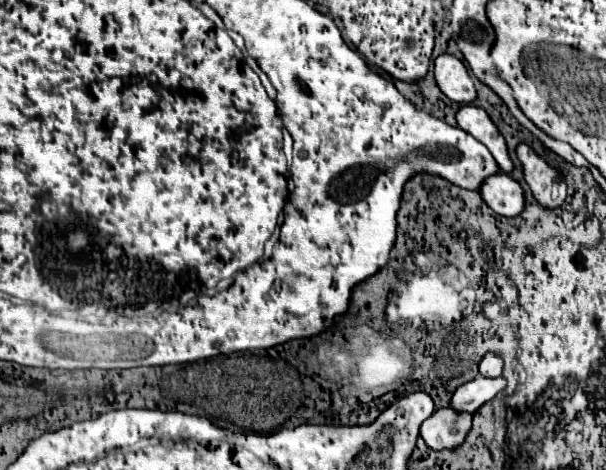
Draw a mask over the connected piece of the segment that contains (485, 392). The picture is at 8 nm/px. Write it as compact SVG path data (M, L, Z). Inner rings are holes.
M478 375L476 379L472 379L456 389L450 405L458 411L474 413L478 407L482 407L486 401L492 401L504 389L506 389L506 379L502 375L492 377L492 379Z

